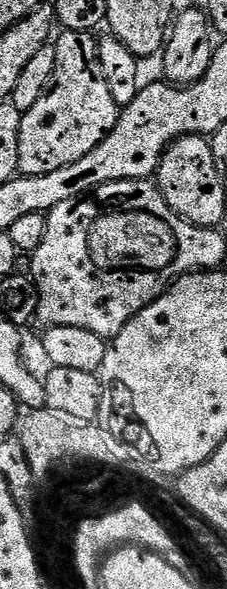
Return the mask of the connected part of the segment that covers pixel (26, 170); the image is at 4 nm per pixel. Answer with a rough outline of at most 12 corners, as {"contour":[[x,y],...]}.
{"contour":[[94,33],[57,34],[54,80],[22,114],[18,173],[84,159],[116,127]]}

